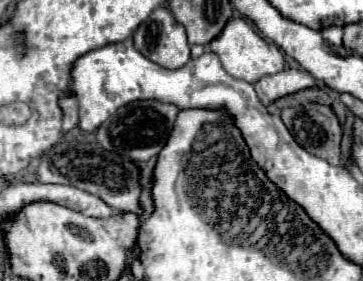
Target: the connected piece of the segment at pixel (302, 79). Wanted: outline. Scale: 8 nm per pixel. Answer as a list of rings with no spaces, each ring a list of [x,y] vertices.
[[[287,68],[283,72],[277,72],[273,76],[265,76],[255,84],[255,92],[259,96],[259,100],[269,106],[271,102],[275,102],[277,98],[283,98],[287,94],[305,90],[305,88],[313,88],[315,80],[311,74],[307,74],[305,70],[293,70]]]

